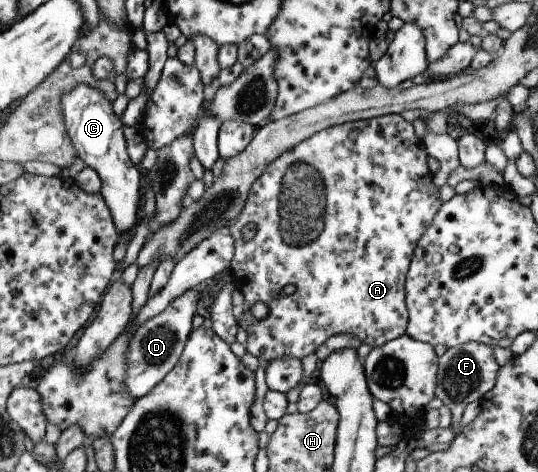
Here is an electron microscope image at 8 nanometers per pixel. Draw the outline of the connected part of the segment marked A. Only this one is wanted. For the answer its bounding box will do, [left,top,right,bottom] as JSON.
[228,114,441,361]

